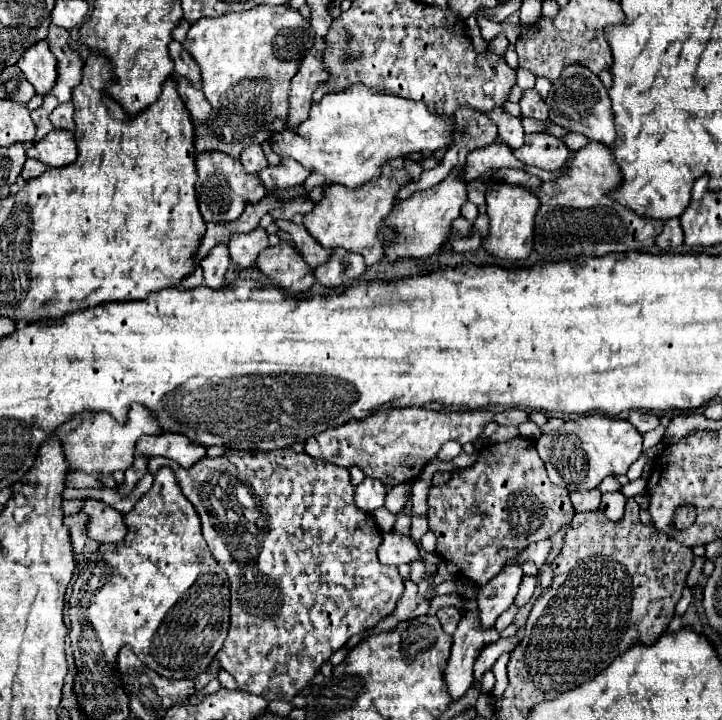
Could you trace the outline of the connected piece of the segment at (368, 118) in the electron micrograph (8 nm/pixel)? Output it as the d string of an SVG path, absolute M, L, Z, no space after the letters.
M352 84L342 94L326 94L320 102L312 104L310 116L300 124L298 132L284 130L270 136L270 146L280 158L294 158L312 172L326 176L328 182L338 182L348 188L360 188L368 180L380 174L380 166L392 158L404 158L412 152L436 152L454 144L454 134L458 132L454 116L436 114L428 110L426 102L416 102L410 98L400 98L394 94L380 94L368 90L364 84Z

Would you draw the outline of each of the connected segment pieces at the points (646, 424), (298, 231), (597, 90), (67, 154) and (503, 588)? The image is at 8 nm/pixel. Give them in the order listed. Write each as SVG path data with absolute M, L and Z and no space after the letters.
M632 412L630 414L630 418L628 418L630 422L632 422L632 426L638 430L638 432L650 432L650 430L654 430L656 426L658 426L658 416L654 416L654 414L650 414L650 412Z
M278 220L276 226L284 232L288 232L300 252L300 256L304 258L304 262L308 262L310 268L316 268L320 264L324 264L330 258L330 250L324 250L310 234L308 230L304 230L302 224L292 224L290 220Z
M572 64L572 66L564 68L560 78L552 84L546 102L550 108L550 114L548 114L550 122L554 122L570 132L584 134L588 140L594 140L594 142L602 142L608 146L614 142L616 130L614 130L614 118L612 118L612 110L610 110L608 92L604 88L604 84L600 82L600 78L596 74L592 74L588 68L584 68L580 64Z
M52 130L44 140L28 144L26 156L44 162L50 168L60 168L60 166L72 164L78 158L74 132Z
M508 564L496 578L492 578L486 586L478 590L476 594L478 616L480 616L480 626L486 626L484 630L492 628L496 618L514 604L520 578L522 578L520 566Z

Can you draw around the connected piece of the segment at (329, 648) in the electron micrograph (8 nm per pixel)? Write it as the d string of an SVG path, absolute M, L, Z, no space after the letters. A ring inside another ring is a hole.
M292 448L270 450L270 452L234 450L234 452L228 452L218 458L202 458L190 468L182 468L174 462L168 462L166 458L152 458L150 460L152 472L160 466L170 466L174 470L174 476L176 476L176 482L178 482L182 494L192 502L192 506L196 508L196 512L202 520L202 536L204 536L212 556L226 570L226 574L230 578L230 602L232 602L230 630L228 630L228 638L224 642L224 648L218 652L216 660L220 662L222 670L230 672L236 678L236 684L240 690L264 696L264 698L268 698L268 702L270 700L290 702L318 674L320 666L324 662L328 662L328 658L348 642L350 636L364 632L368 628L374 628L376 622L386 618L396 608L396 602L398 602L400 594L404 592L404 580L398 574L398 568L390 568L390 566L384 566L378 562L376 548L382 542L382 532L378 530L372 516L356 510L354 486L350 484L348 470L338 468L338 466L330 466L326 462L320 462L318 458L308 456L308 454L298 454Z

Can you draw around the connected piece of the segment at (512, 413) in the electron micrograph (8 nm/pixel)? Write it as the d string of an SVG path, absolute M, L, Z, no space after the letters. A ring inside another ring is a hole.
M502 410L494 414L494 422L504 426L520 426L526 420L528 420L528 414L524 410Z

